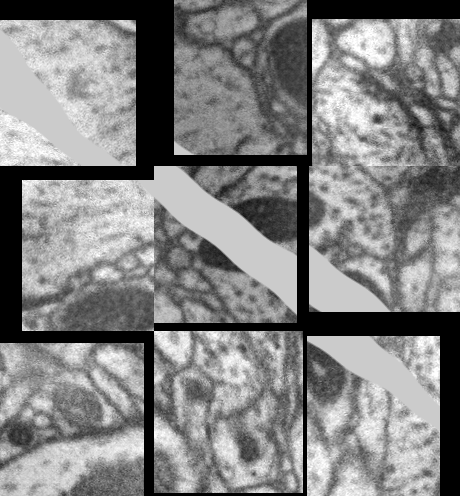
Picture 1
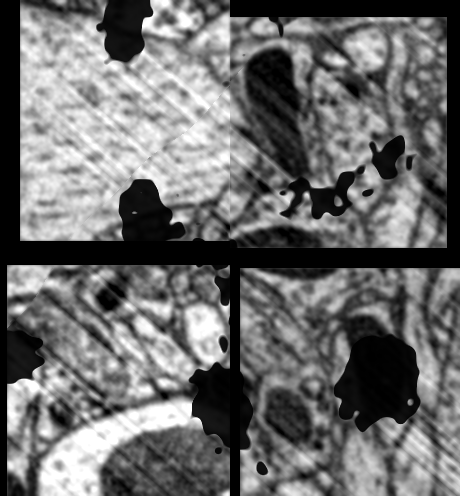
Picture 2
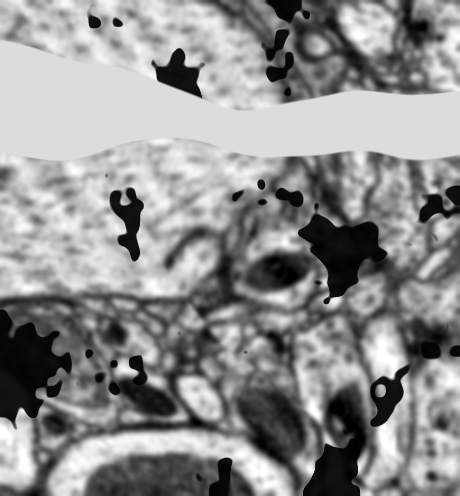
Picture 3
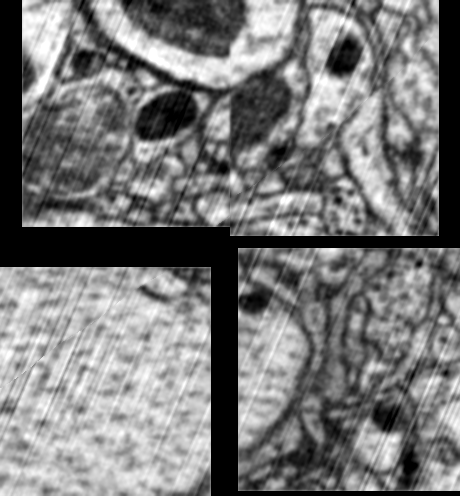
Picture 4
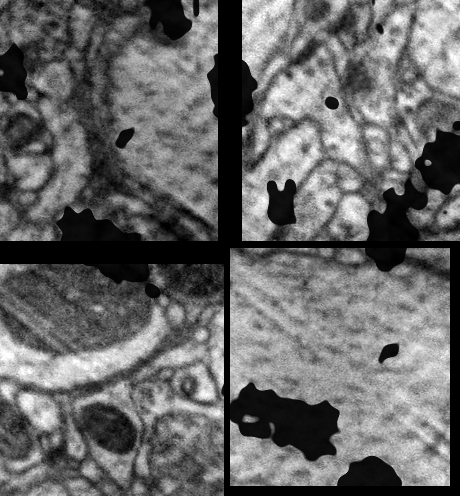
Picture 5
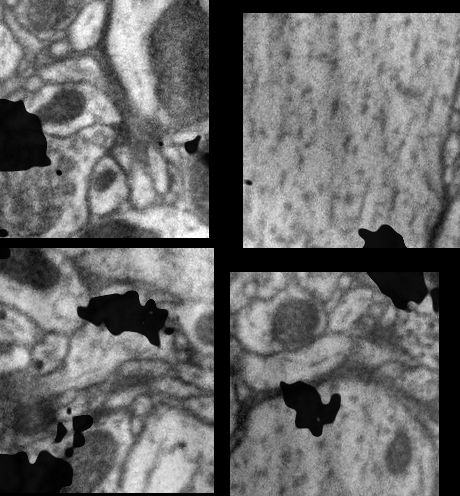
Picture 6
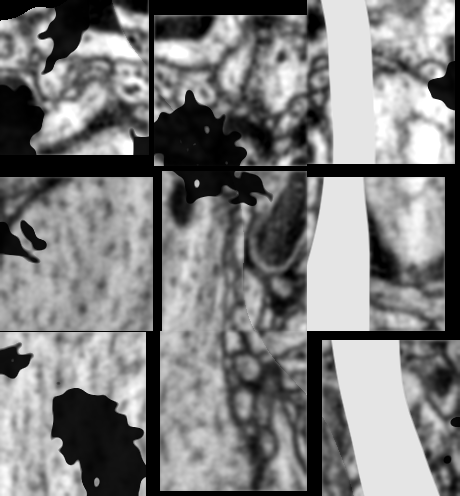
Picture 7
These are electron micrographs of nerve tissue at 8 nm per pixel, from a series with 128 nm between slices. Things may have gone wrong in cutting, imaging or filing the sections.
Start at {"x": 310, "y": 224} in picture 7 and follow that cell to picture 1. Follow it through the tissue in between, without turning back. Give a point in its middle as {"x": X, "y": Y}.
{"x": 160, "y": 316}

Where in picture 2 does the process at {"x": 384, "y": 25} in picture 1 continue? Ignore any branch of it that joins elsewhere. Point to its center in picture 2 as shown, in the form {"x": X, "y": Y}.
{"x": 368, "y": 48}

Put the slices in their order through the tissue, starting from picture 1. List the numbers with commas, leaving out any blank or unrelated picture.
1, 2, 3, 4, 5, 6, 7

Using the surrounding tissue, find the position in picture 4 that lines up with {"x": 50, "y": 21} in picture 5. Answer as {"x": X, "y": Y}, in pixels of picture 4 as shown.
{"x": 386, "y": 302}

